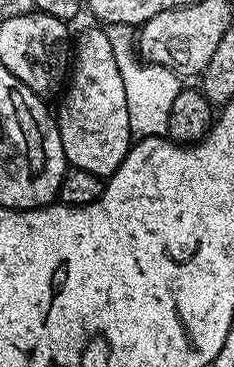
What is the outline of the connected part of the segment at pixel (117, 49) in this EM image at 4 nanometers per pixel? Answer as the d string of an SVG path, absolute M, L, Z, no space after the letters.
M112 24L106 29L113 55L125 86L129 126L135 138L163 138L167 136L169 113L181 87L181 77L165 66L148 64L137 51L137 36L128 25Z

